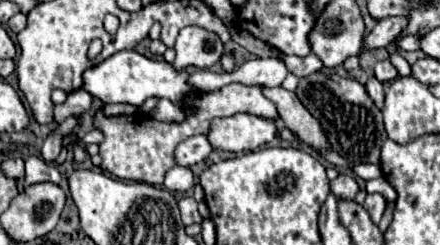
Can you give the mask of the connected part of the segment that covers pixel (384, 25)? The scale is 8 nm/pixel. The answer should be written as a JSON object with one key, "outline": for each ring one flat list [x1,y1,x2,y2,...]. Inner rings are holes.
{"outline":[[387,18,387,20,381,20,369,36,365,36,365,42,363,42,363,50,365,52,371,52,371,50,377,50,377,48,385,48,389,42,393,42,397,38,397,34,405,28,405,18]]}

